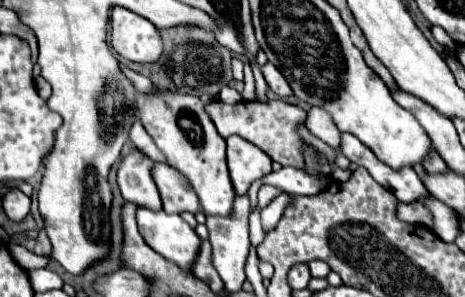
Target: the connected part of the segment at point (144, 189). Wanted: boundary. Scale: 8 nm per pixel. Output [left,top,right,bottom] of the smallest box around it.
[117,149,161,211]

